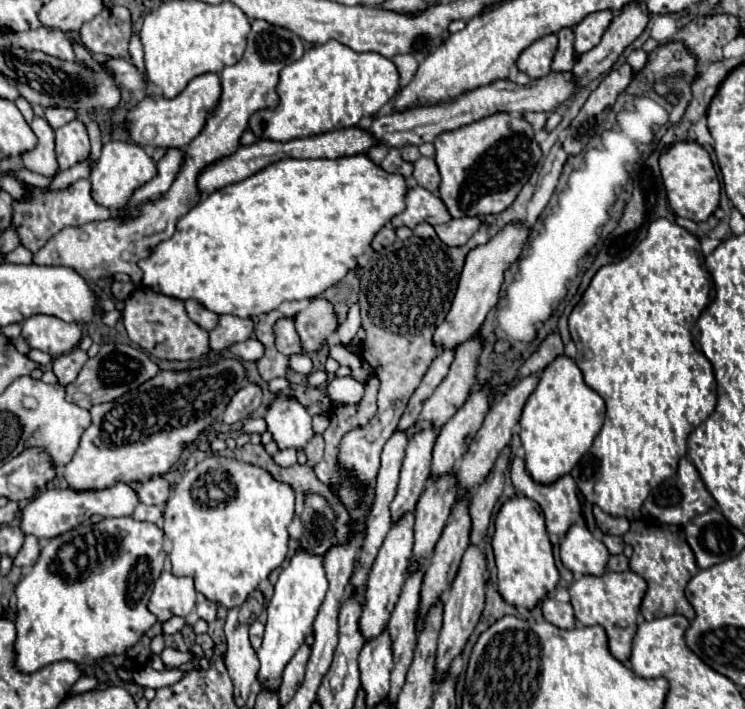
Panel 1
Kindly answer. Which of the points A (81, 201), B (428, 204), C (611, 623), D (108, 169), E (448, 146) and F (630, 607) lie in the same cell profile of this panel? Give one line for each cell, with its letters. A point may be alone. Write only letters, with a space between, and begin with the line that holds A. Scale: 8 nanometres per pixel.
A
B
C F
D
E

